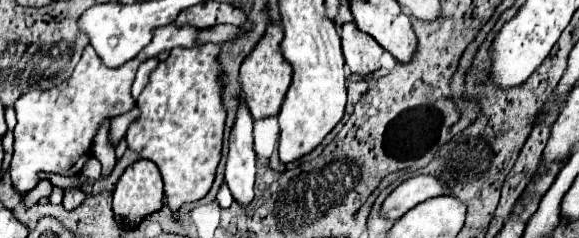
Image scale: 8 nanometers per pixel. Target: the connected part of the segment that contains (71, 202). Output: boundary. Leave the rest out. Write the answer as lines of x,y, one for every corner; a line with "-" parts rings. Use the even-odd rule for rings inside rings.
67,188
67,190
65,190
65,196
63,196
63,208
65,208
65,210
75,210
77,206
83,204
85,198
87,198
87,196
85,196
79,188

